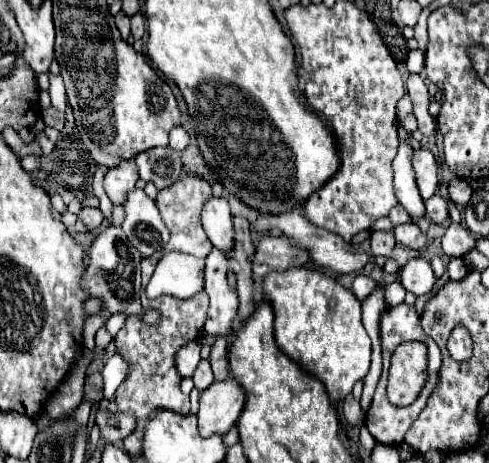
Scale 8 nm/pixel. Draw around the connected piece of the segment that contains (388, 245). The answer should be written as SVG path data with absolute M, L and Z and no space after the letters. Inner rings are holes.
M375 231L371 237L371 253L373 257L391 257L391 251L395 249L395 237L393 233Z

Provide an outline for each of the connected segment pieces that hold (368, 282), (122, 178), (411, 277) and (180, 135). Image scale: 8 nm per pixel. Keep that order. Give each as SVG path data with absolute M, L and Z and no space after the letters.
M357 275L357 277L353 279L351 291L355 293L355 297L357 297L359 301L363 301L363 299L373 291L373 287L375 287L375 281L373 281L371 277L367 277L367 275Z
M125 159L119 167L111 167L105 175L105 193L109 199L117 205L125 201L125 195L135 187L139 175L137 175L137 165L133 159Z
M423 257L411 259L405 267L401 267L401 283L405 291L411 291L413 295L427 295L435 283L431 265Z
M181 125L171 129L171 133L169 133L169 147L171 149L183 151L187 147L187 143L189 143L189 135L187 135L187 131Z

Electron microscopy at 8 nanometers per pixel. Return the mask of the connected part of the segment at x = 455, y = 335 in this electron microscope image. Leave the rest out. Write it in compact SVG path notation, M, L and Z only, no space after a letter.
M457 326L449 335L447 349L450 355L457 361L466 361L472 355L472 339L464 326Z

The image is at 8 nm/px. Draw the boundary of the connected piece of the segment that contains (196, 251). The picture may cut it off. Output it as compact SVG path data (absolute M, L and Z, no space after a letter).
M185 173L173 183L171 187L165 187L157 193L157 207L161 211L161 217L165 219L165 225L171 227L171 251L183 251L195 257L207 257L213 249L211 241L207 239L203 225L201 225L201 207L203 201L211 195L211 183L195 173Z

